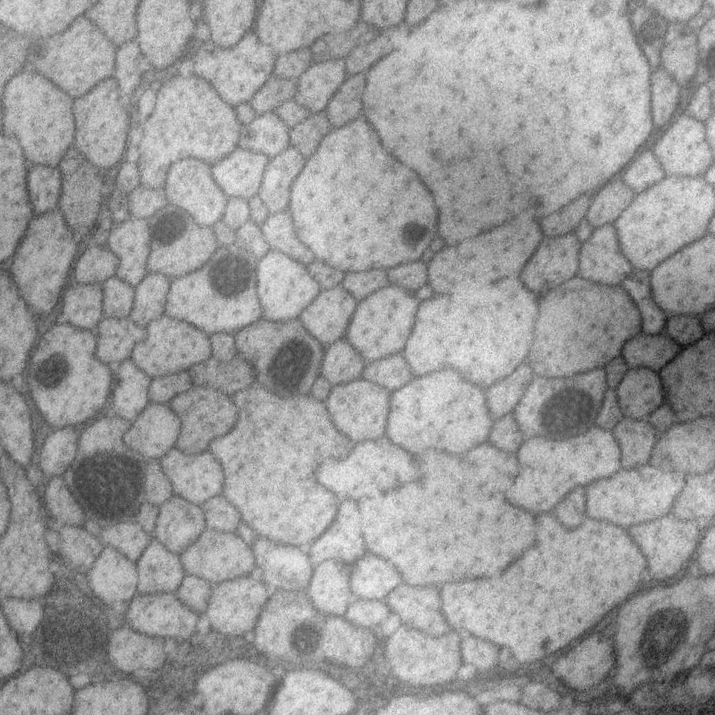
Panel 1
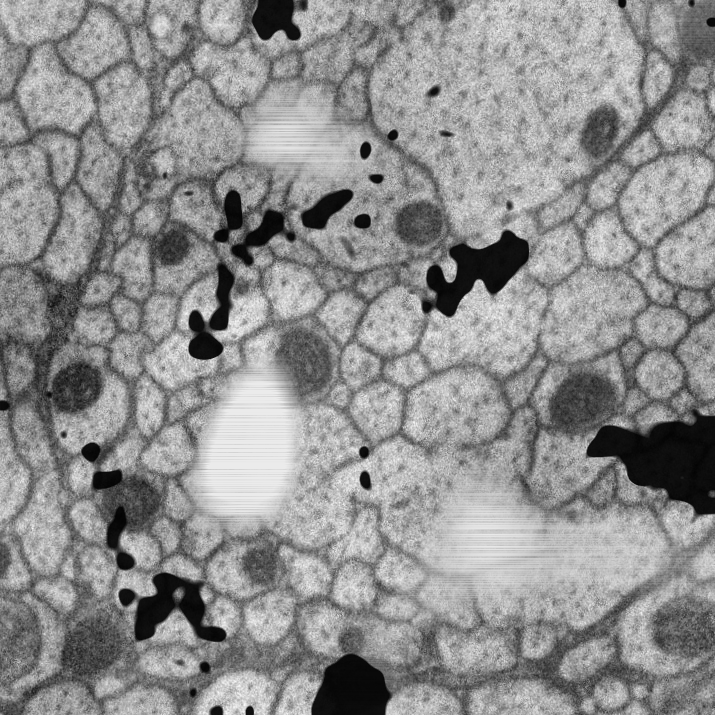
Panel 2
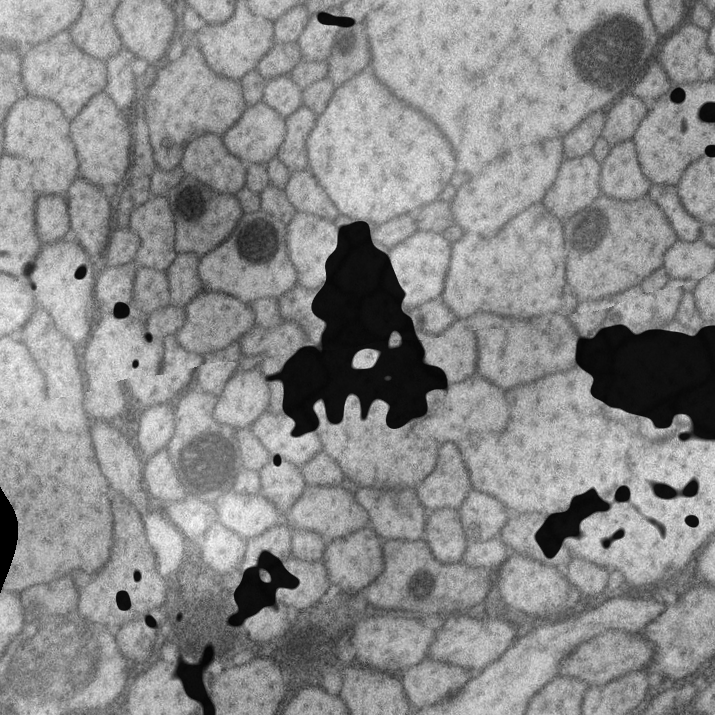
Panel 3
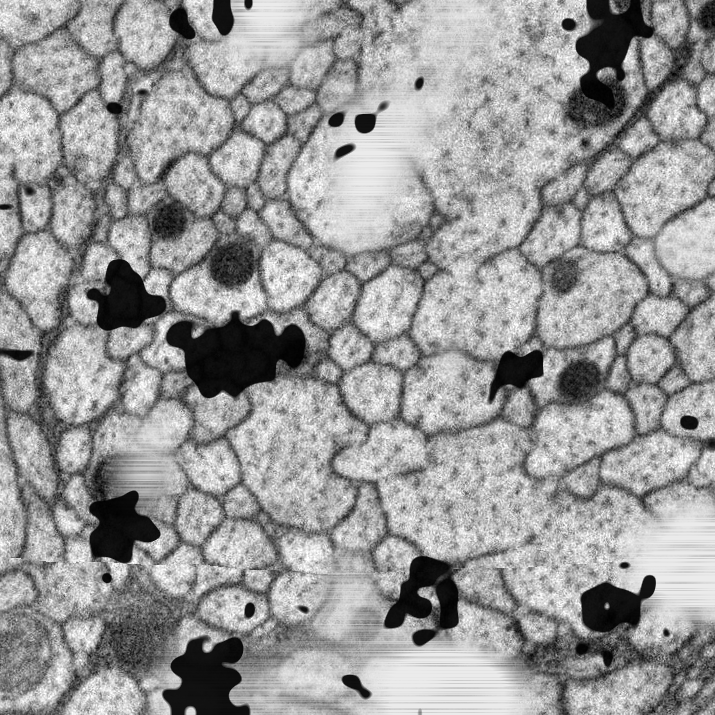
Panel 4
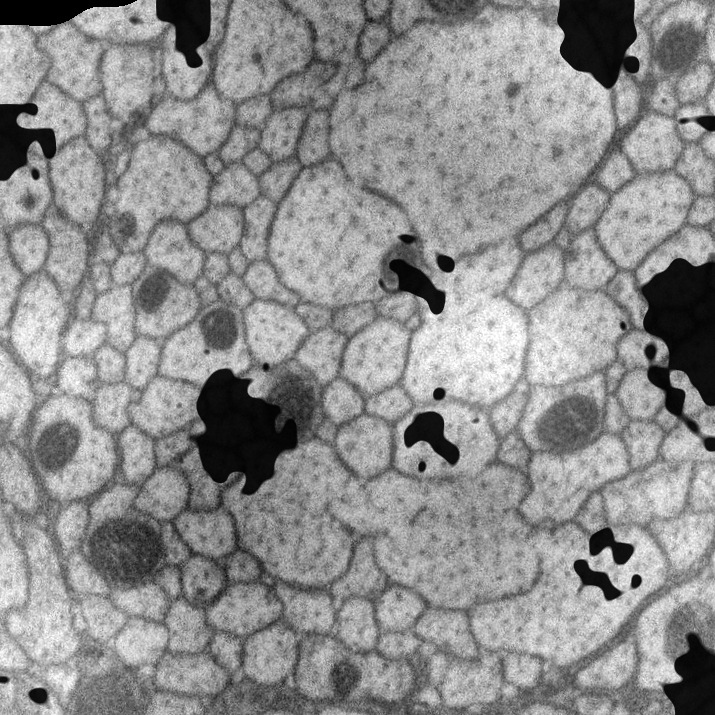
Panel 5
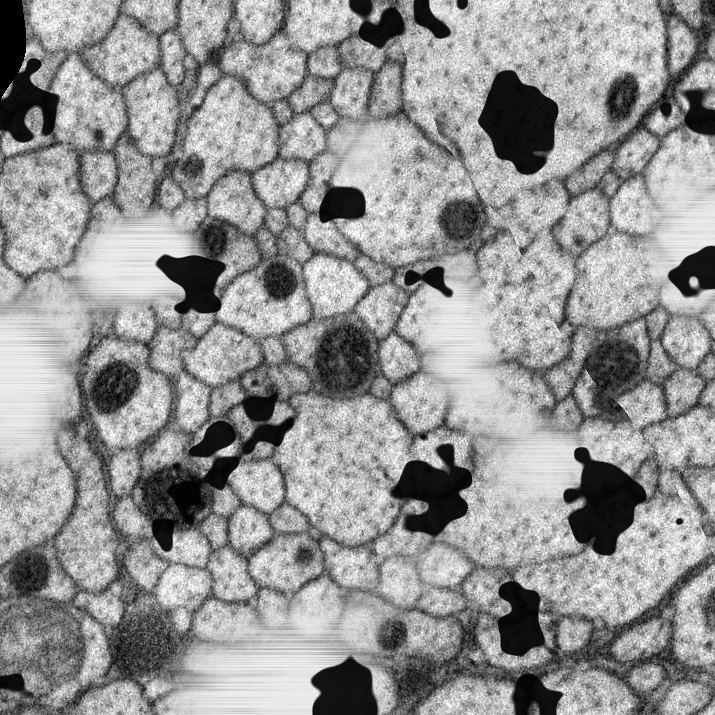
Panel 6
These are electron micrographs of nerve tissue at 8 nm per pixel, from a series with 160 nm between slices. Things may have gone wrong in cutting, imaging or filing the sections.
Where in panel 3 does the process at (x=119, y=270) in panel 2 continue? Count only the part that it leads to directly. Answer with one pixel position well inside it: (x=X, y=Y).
(x=154, y=223)

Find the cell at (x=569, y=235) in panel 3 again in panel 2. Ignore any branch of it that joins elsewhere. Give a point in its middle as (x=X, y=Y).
(x=590, y=315)

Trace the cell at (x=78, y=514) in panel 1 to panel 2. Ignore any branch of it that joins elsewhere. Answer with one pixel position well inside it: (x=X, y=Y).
(x=90, y=524)

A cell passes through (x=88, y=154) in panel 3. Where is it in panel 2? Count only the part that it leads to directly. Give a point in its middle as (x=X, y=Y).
(x=124, y=108)

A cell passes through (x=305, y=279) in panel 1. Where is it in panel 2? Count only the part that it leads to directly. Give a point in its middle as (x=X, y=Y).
(x=293, y=292)

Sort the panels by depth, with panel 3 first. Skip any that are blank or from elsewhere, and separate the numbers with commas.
3, 4, 1, 5, 6, 2

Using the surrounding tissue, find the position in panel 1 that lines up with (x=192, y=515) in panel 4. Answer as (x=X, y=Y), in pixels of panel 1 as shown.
(x=178, y=516)

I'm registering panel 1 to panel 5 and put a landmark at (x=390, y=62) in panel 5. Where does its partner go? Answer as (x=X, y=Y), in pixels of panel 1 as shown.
(x=429, y=37)

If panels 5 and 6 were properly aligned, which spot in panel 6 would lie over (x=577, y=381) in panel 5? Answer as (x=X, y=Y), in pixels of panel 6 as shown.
(x=623, y=322)

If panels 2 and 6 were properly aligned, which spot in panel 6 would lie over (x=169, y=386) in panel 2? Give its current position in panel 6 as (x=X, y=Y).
(x=208, y=387)

